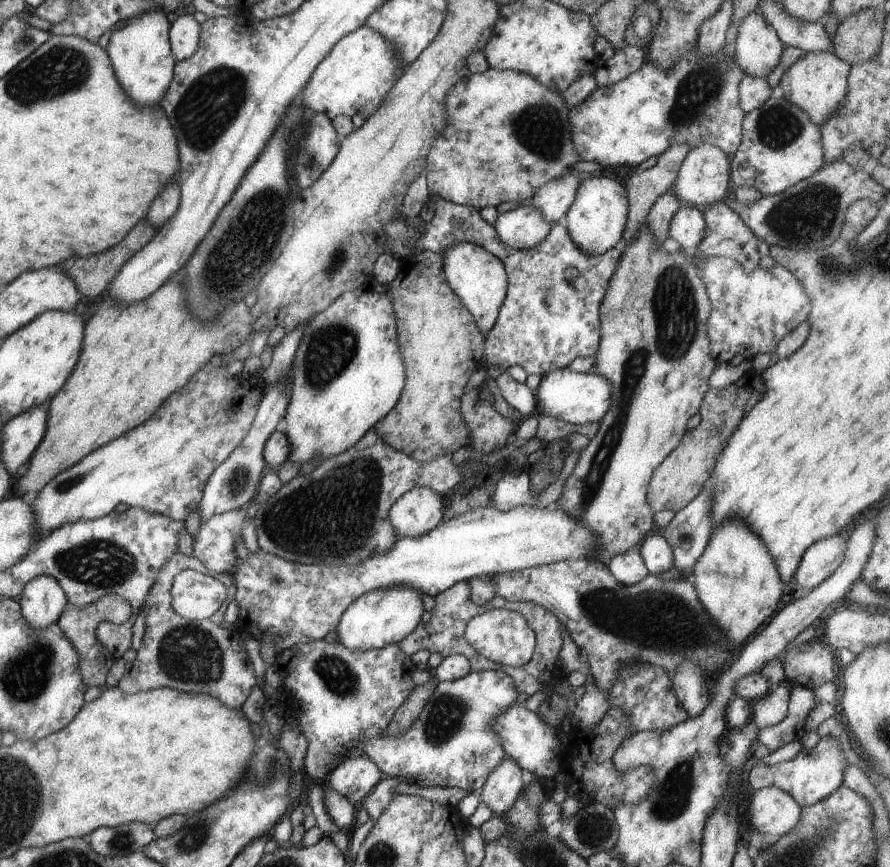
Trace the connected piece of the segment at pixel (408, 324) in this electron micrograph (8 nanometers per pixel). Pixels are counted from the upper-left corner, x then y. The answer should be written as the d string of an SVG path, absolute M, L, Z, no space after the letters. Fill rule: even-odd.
M420 251L399 259L400 272L391 282L399 350L405 364L405 385L393 409L373 427L380 440L427 463L469 446L460 398L468 379L483 368L485 338L470 311L450 288L443 271L443 256Z

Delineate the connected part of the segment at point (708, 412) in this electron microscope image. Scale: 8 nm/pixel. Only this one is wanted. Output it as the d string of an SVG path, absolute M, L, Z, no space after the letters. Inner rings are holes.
M754 369L746 371L736 382L724 388L708 389L699 408L701 421L698 426L684 435L680 444L652 473L648 483L647 501L653 514L661 510L678 512L696 498L704 483L711 478L725 444L746 413L762 400L764 393L765 382L757 372L754 372Z

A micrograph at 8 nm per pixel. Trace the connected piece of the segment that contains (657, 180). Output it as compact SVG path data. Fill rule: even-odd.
M688 143L669 146L668 149L657 156L657 163L652 168L638 172L638 174L633 171L623 183L629 200L629 211L622 244L620 244L621 249L623 249L622 246L626 246L636 238L637 230L646 223L650 207L658 200L658 197L665 192L672 191L674 183L678 178L678 171L682 161L686 158L688 151L692 149L693 146Z

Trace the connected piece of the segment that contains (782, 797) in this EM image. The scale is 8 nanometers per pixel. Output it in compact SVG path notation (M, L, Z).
M764 787L750 796L750 822L764 836L777 839L788 834L800 820L802 807L778 787Z

